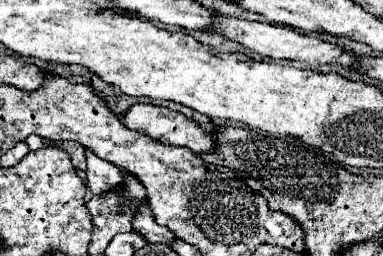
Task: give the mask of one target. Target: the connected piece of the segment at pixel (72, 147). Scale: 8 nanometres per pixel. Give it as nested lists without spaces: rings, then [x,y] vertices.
[[[61,142],[61,144],[53,144],[53,146],[57,146],[57,148],[65,150],[65,152],[67,152],[67,154],[71,156],[71,160],[73,160],[75,168],[81,168],[81,170],[85,170],[85,158],[83,158],[83,146],[81,146],[79,142]]]

